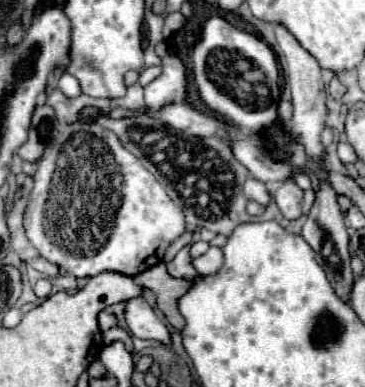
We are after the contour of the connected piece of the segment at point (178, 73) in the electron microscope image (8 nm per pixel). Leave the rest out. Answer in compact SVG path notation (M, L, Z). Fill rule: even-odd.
M167 55L163 59L163 73L145 87L145 105L161 109L169 103L181 103L185 99L185 67L179 57Z

